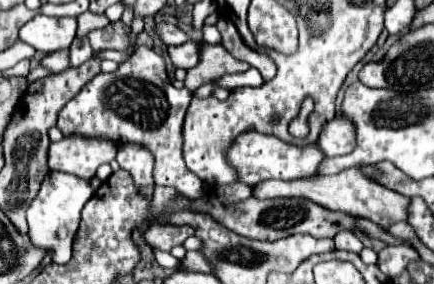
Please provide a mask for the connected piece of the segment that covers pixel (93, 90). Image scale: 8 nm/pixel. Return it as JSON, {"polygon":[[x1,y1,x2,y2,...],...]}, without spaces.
{"polygon":[[142,45,114,73,100,73,84,85,84,89,58,113,58,129,64,135,76,133,86,137,106,137,114,143,144,145,156,159,156,185,168,185,180,189,180,193,190,199,198,199,206,193,204,183,188,171,182,159,182,123,190,99,192,93,188,89,176,89,170,83,164,59,154,53,152,47]]}

